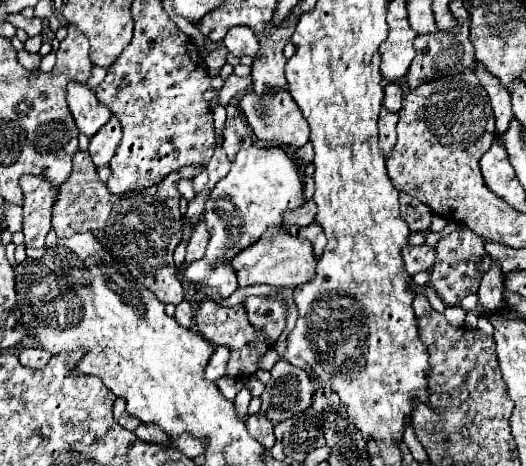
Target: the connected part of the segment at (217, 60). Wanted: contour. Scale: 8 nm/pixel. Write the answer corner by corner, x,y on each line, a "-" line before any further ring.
221,42
209,52
209,56
205,58
205,66
209,68
211,76
219,74
219,68
225,64
225,56
227,56
227,48
221,46

